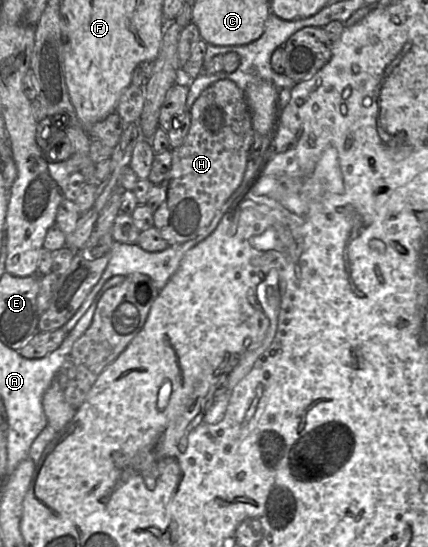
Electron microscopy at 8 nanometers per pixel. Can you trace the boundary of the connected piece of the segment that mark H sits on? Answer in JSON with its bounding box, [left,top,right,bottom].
[153,80,255,245]

